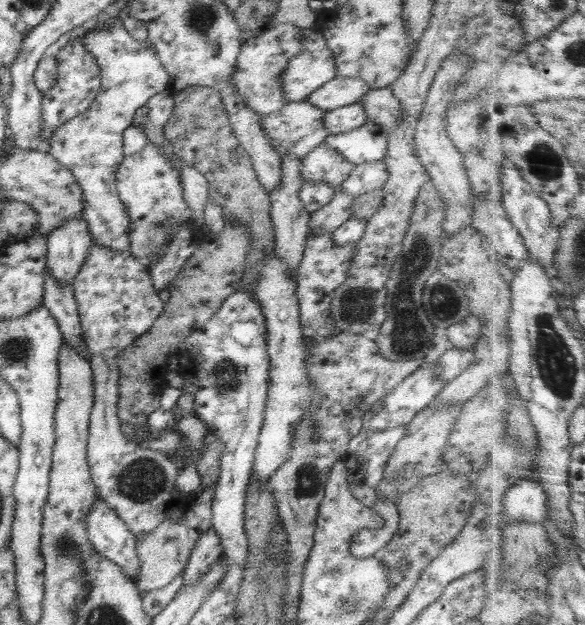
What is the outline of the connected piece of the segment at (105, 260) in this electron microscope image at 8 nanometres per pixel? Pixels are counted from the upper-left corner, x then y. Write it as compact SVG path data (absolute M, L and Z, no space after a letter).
M92 243L88 257L71 285L81 319L83 342L88 348L93 371L94 405L87 439L90 477L100 498L116 510L116 516L138 537L159 527L166 518L168 508L179 500L174 482L181 466L169 456L126 441L117 406L117 357L125 347L132 345L137 337L153 327L165 301L160 299L159 292L153 286L147 262L136 259L130 252L116 251L100 244Z

